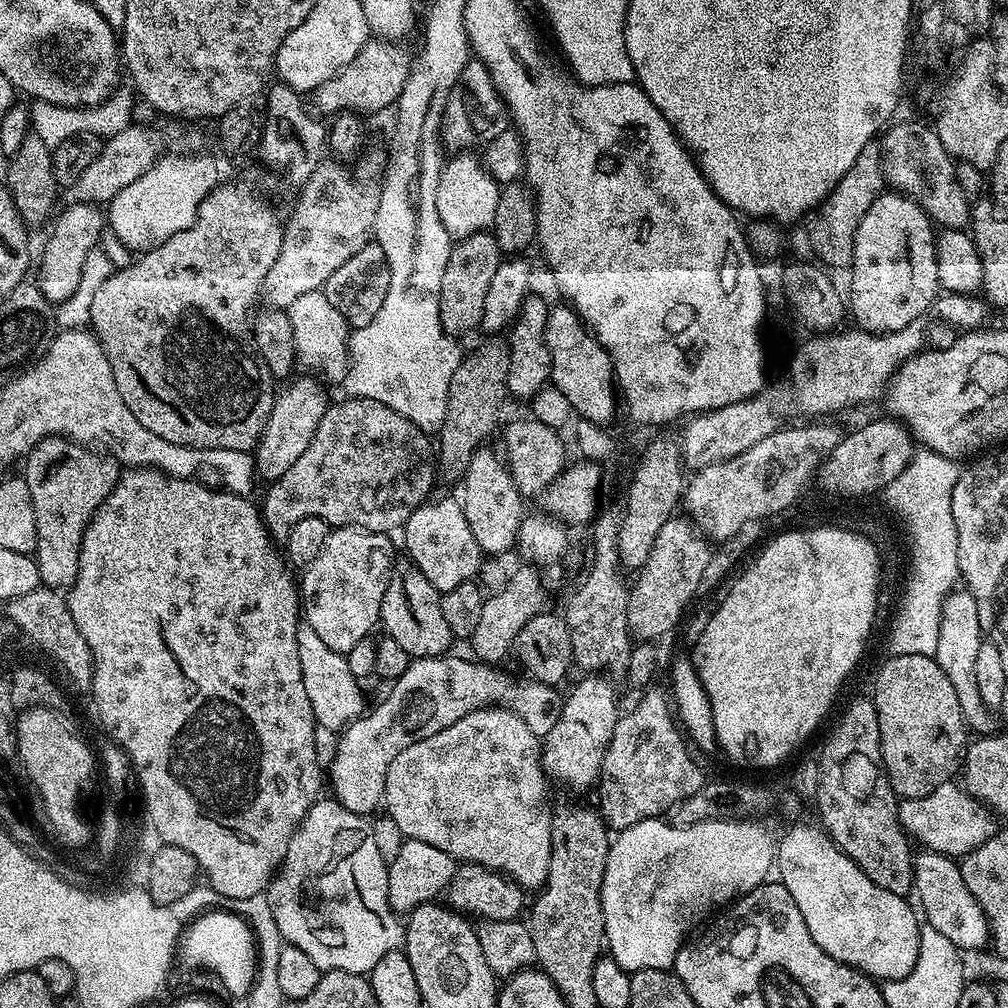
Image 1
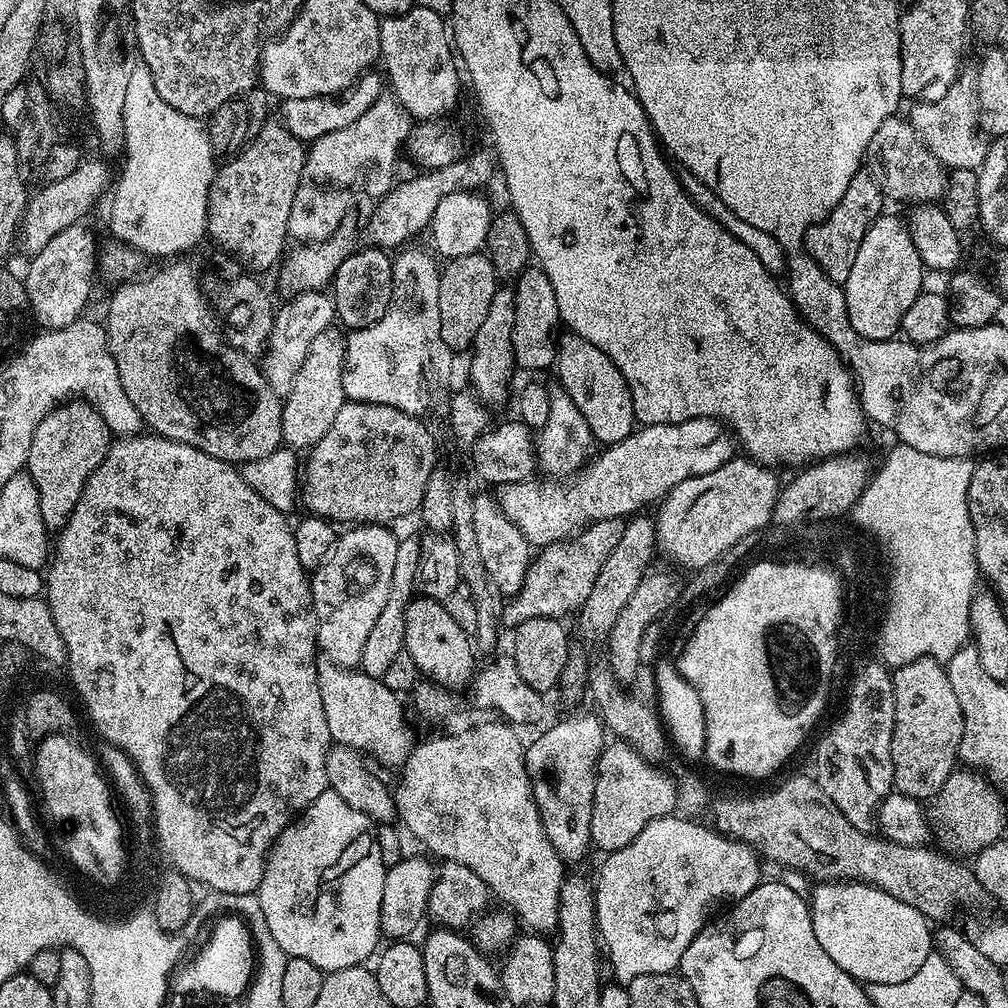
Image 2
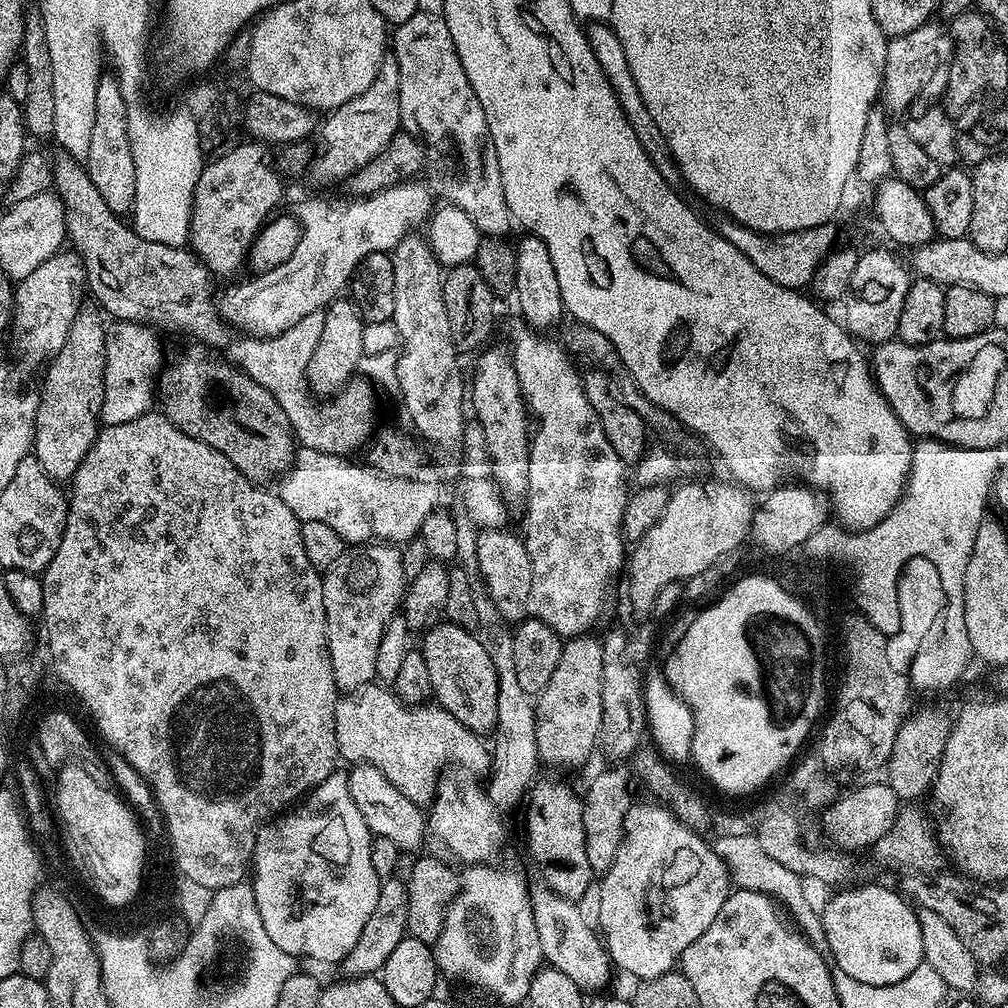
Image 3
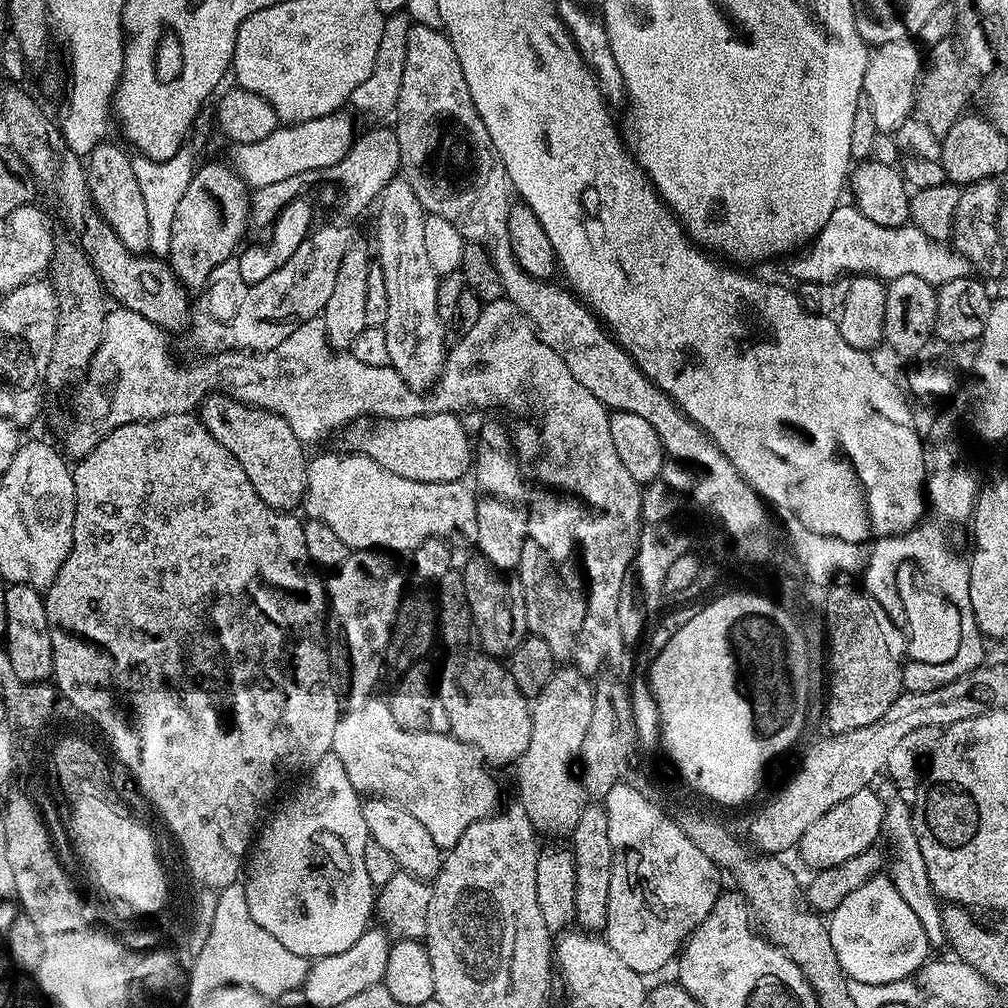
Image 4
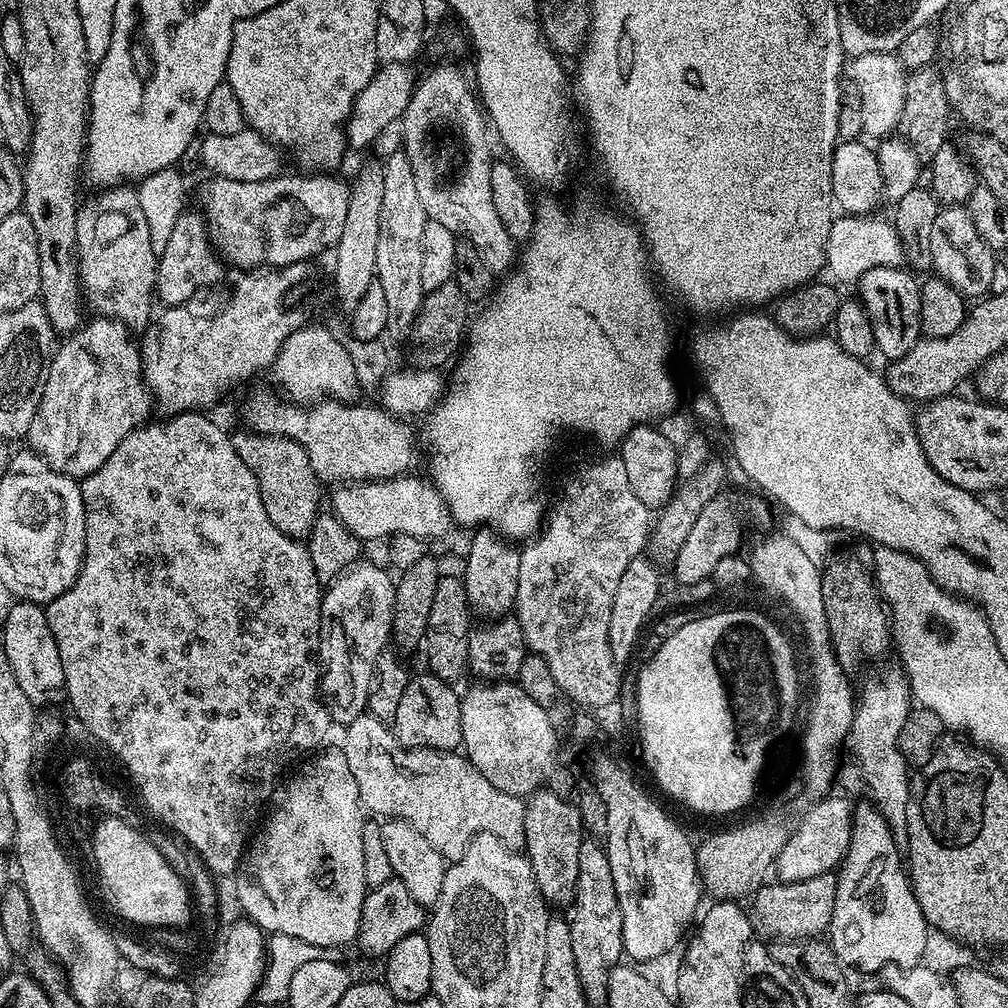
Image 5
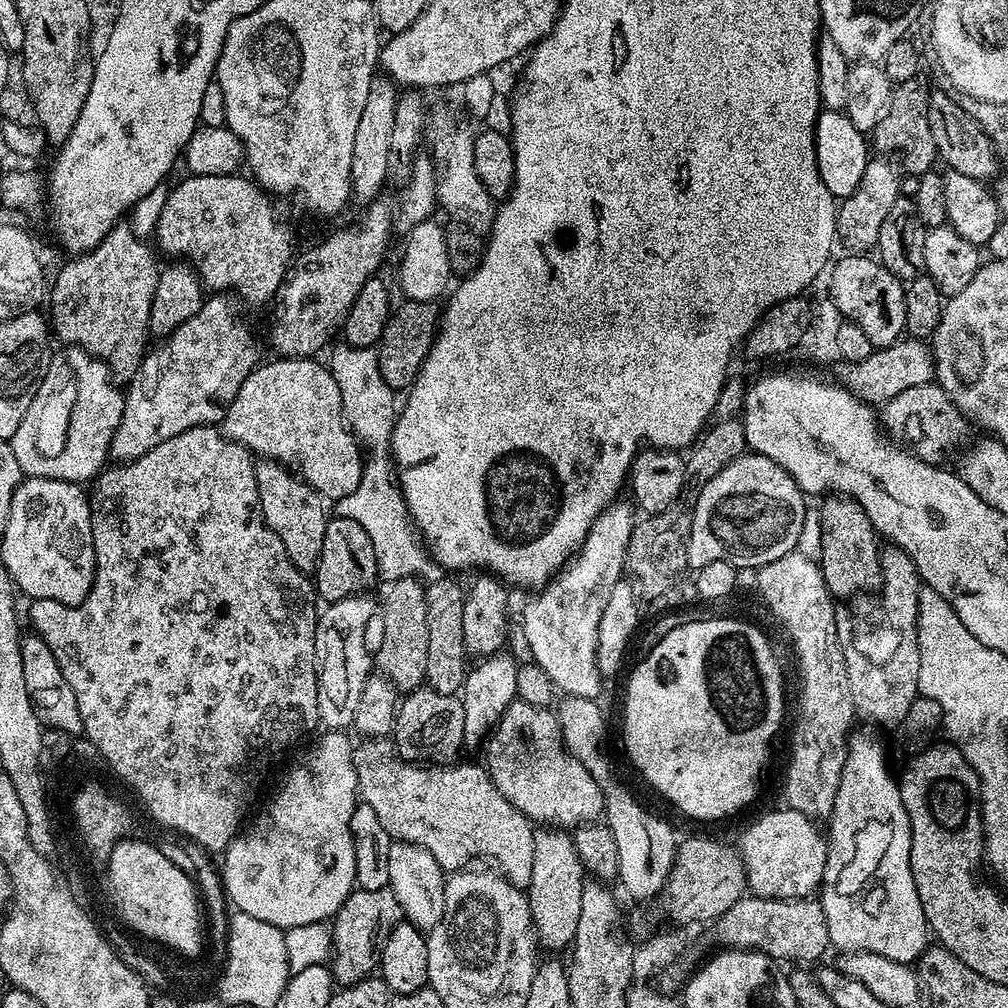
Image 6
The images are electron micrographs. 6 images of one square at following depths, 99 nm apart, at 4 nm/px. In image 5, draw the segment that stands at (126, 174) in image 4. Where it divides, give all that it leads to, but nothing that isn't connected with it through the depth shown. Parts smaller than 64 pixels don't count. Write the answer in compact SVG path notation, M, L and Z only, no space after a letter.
M117 186L103 189L93 200L79 205L76 213L76 257L80 263L80 291L96 316L107 316L127 326L143 330L153 319L156 290L154 246L150 246L150 226L138 202L136 188Z

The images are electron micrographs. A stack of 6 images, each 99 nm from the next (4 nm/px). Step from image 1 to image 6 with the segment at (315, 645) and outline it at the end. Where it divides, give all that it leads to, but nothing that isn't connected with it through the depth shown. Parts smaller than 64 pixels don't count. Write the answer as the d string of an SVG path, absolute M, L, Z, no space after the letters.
M365 739L354 748L354 770L356 771L356 791L359 799L374 810L378 822L388 831L392 840L405 840L422 846L434 856L441 868L469 863L468 856L493 856L495 867L517 888L527 889L530 874L534 870L533 821L523 816L518 809L494 786L487 771L476 764L418 764L403 760L400 751L391 739Z

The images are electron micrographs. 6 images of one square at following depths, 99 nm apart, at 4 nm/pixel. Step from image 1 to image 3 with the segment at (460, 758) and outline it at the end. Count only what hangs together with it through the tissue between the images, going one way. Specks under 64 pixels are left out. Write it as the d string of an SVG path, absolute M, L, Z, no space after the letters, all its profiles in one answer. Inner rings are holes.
M456 780L439 781L436 795L426 816L426 824L432 832L465 865L491 861L508 840L508 828L504 825L505 813L496 807L487 791L481 788L463 788ZM547 886L533 887L532 913L534 926L538 926L538 942L542 942L542 954L551 967L562 970L570 982L574 982L585 993L596 992L608 984L608 950L598 935L597 929L588 925L588 920L579 912L573 901L562 898Z

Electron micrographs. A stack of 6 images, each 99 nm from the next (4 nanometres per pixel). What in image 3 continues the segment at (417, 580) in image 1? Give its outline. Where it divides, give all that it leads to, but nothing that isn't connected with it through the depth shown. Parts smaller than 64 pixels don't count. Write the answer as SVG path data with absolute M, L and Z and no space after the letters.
M437 622L423 636L422 651L426 658L426 670L430 670L430 686L435 703L454 714L454 718L458 718L458 722L462 722L462 726L470 731L491 733L498 718L500 683L494 662L490 662L490 654L486 654L486 646L482 646L479 635L457 624Z

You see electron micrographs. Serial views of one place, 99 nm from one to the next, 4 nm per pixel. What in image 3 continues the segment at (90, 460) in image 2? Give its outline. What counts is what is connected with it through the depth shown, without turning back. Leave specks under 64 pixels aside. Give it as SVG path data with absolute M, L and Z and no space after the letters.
M77 311L70 326L70 334L66 334L66 342L62 342L62 350L58 350L56 355L47 361L48 373L44 376L44 385L38 388L34 455L42 470L46 470L48 477L57 482L71 481L72 475L78 470L82 458L86 458L86 454L96 440L97 432L102 427L100 411L104 401L106 328L100 325L101 313L96 312Z

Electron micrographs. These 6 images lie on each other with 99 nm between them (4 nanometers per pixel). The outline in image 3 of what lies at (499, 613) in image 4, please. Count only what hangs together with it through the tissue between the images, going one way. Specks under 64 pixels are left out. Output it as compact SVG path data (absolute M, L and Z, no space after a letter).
M503 527L485 528L477 531L478 562L476 572L482 581L488 597L500 611L502 619L520 622L529 615L531 564L523 539L512 532L504 532Z

